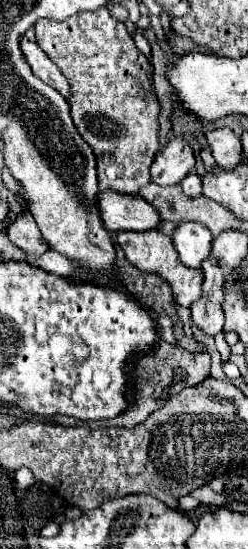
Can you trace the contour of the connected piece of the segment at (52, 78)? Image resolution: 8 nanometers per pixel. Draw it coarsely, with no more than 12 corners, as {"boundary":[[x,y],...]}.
{"boundary":[[27,37],[25,61],[35,77],[69,97],[69,83],[59,67]]}

